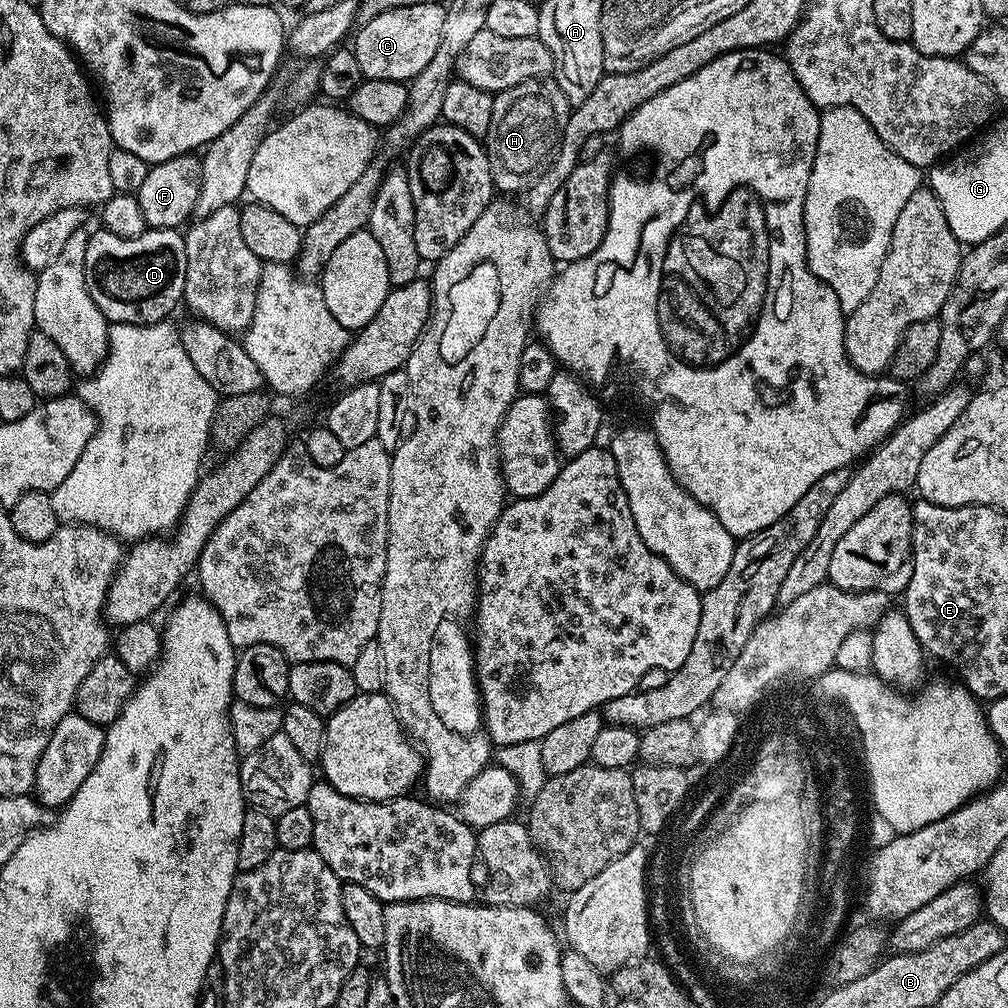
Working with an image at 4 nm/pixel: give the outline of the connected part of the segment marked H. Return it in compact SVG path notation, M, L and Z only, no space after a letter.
M545 78L518 82L518 86L510 86L510 90L495 93L492 101L494 102L494 115L490 118L490 130L482 140L490 162L492 187L500 194L520 191L523 193L532 187L532 183L541 176L560 150L560 143L564 141L564 131L570 111L568 99L566 94L562 94L562 90L554 78Z

